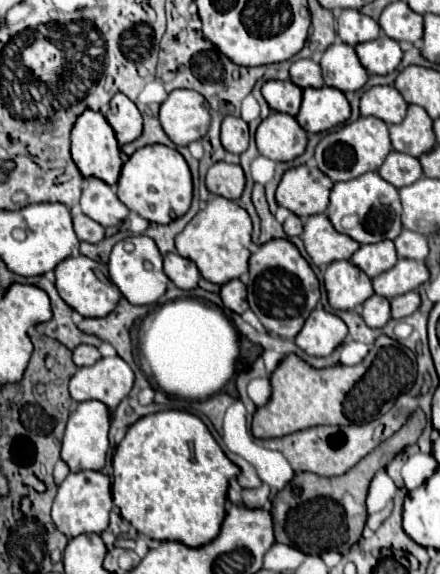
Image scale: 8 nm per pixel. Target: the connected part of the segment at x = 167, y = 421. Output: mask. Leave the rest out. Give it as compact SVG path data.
M164 410L156 414L148 414L132 424L118 444L112 458L114 474L112 474L112 498L120 508L120 514L126 522L130 522L140 534L154 540L178 540L186 546L204 546L212 542L226 514L226 488L228 480L238 476L238 466L234 466L204 422L182 410Z

